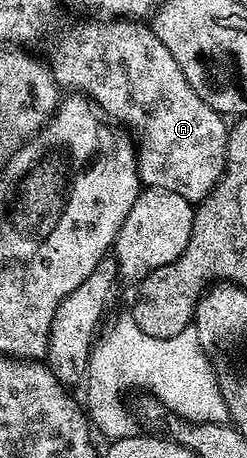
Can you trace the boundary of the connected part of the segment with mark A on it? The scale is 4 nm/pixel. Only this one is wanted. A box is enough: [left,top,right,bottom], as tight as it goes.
[51,17,229,205]

